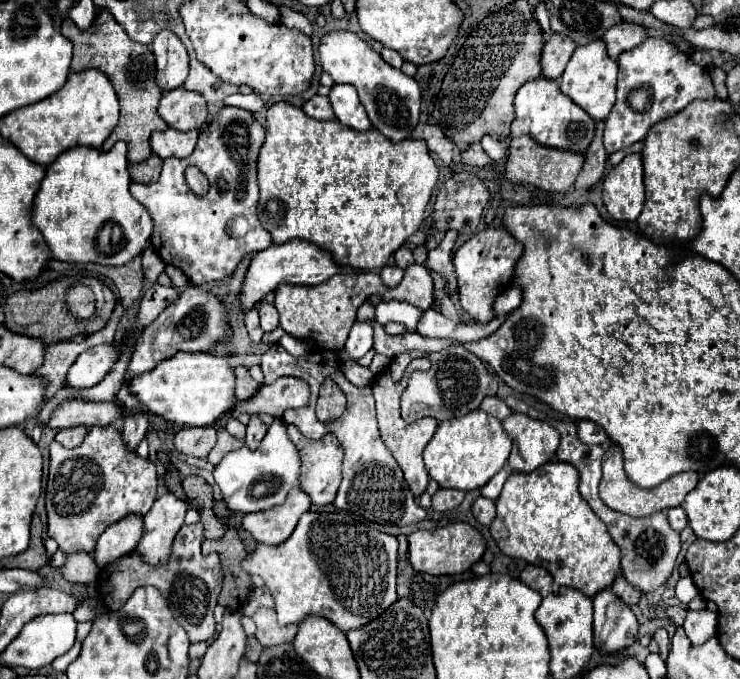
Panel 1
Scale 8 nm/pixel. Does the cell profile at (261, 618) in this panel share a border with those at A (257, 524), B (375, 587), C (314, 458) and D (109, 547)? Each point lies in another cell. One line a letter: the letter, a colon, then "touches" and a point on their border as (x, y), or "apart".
A: apart
B: touches (279, 621)
C: apart
D: apart

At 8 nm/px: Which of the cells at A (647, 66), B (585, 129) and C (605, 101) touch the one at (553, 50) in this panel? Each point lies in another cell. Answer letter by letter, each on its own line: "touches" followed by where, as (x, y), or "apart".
A: apart
B: touches (549, 78)
C: touches (567, 62)

